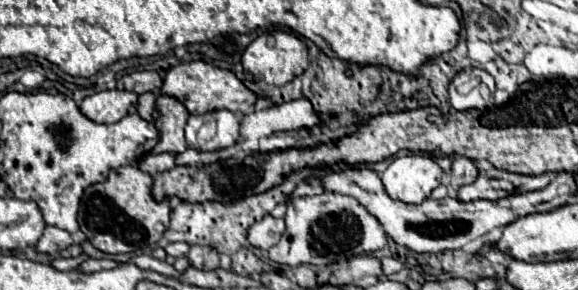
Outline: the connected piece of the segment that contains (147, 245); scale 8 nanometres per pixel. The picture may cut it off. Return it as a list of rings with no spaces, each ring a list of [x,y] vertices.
[[[120,166],[112,170],[106,182],[92,184],[84,190],[78,212],[80,230],[98,250],[108,254],[152,250],[168,226],[170,204],[168,200],[154,202],[150,188],[152,176],[142,172],[138,166]]]

